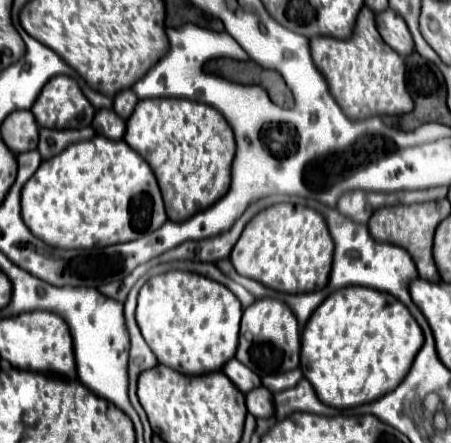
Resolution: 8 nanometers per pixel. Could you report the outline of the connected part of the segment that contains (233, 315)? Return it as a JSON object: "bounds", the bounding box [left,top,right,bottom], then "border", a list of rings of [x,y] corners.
{"bounds":[136,271,242,375],"border":[[[168,271],[162,275],[152,277],[138,295],[138,307],[136,307],[136,321],[142,331],[142,337],[146,339],[148,347],[152,347],[154,355],[158,357],[158,363],[172,367],[174,371],[186,373],[186,375],[202,375],[202,373],[212,373],[220,371],[222,363],[226,359],[232,359],[238,347],[238,329],[240,329],[240,317],[242,317],[242,307],[236,295],[204,277],[198,273],[190,271]]]}

